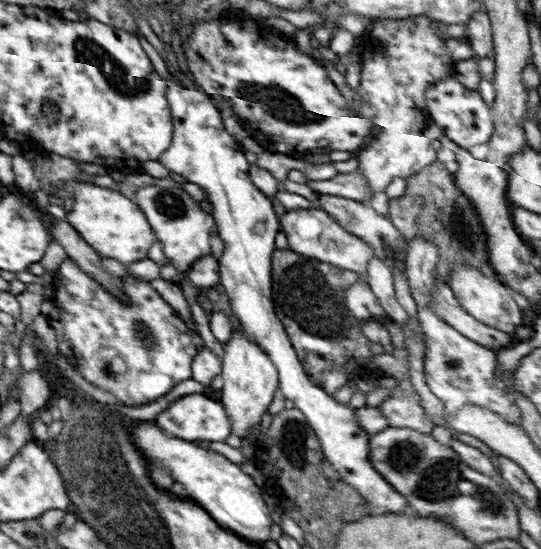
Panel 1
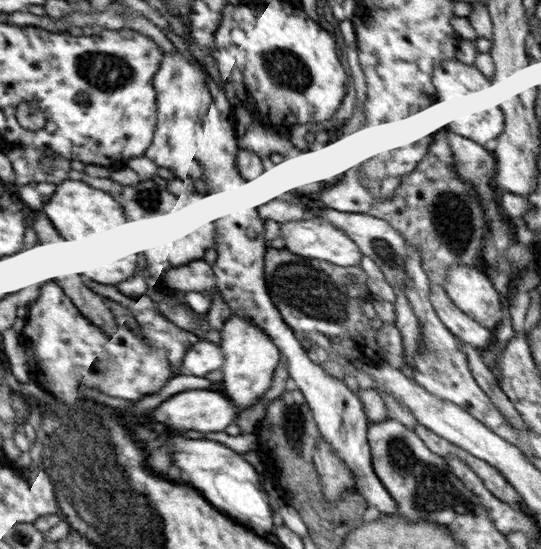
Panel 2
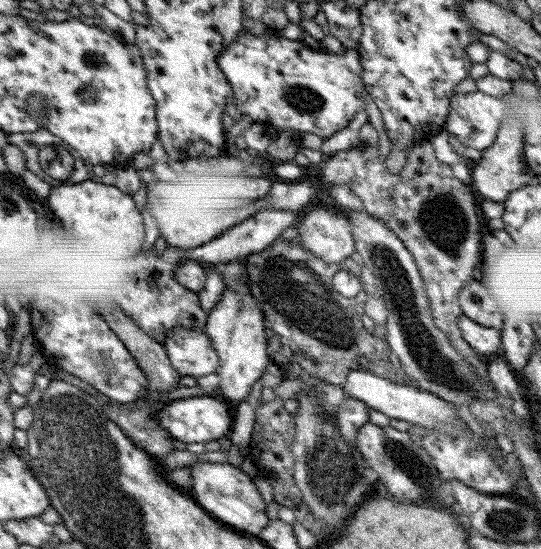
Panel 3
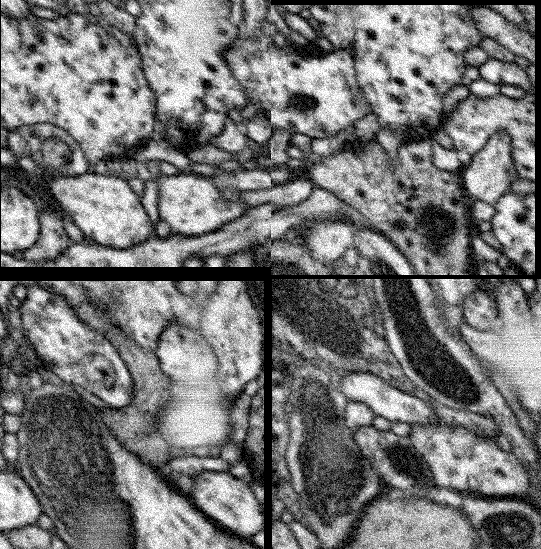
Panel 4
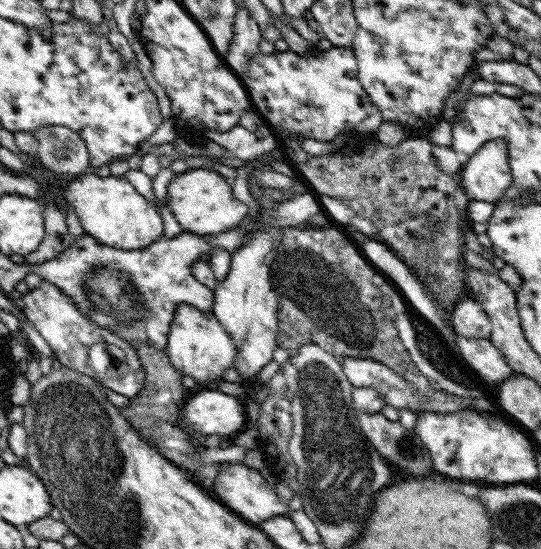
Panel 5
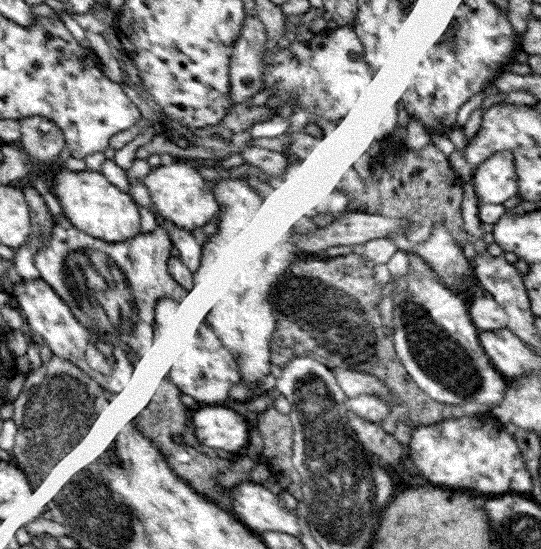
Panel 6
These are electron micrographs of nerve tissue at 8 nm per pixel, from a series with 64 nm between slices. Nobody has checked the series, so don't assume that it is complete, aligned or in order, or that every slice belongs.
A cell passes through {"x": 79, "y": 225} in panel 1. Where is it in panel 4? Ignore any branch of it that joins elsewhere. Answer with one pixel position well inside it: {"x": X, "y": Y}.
{"x": 109, "y": 211}

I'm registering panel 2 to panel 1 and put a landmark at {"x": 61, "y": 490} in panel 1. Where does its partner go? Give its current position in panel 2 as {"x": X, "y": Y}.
{"x": 52, "y": 493}

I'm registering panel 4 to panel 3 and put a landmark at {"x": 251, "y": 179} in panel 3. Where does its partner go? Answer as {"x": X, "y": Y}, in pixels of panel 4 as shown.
{"x": 252, "y": 171}

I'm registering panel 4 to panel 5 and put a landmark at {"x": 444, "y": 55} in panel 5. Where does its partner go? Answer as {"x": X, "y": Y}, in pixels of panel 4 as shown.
{"x": 442, "y": 55}

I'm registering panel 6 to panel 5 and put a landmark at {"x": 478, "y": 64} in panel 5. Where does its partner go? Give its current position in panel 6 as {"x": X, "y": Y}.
{"x": 496, "y": 75}

